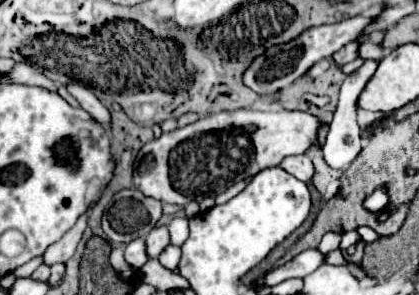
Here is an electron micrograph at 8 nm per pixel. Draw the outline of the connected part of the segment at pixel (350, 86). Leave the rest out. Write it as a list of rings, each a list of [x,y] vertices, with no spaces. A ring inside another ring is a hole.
[[[367,59],[355,73],[347,75],[347,79],[343,81],[341,85],[341,95],[339,95],[339,105],[333,113],[333,121],[329,125],[329,133],[327,133],[327,141],[323,145],[323,157],[325,161],[335,167],[335,169],[347,169],[349,163],[359,155],[361,151],[361,129],[357,125],[357,97],[361,95],[363,87],[367,85],[367,81],[371,79],[371,75],[377,71],[377,65],[379,61],[373,61],[373,59]]]

